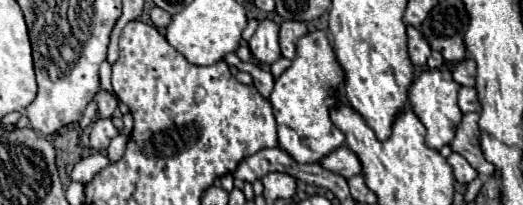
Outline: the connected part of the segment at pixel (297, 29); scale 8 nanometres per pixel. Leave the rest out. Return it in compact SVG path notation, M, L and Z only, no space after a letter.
M284 21L280 25L280 51L282 51L282 57L294 59L296 43L306 33L308 33L306 23L302 23L302 21Z

